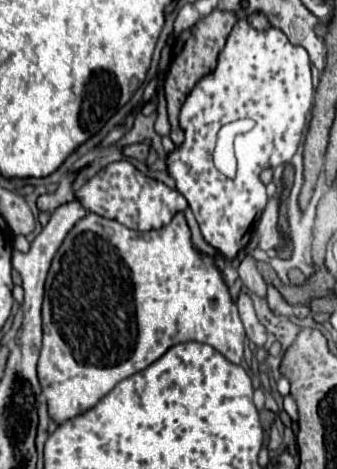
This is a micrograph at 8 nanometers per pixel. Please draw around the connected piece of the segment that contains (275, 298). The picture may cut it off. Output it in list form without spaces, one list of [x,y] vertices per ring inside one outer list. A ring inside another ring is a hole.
[[[268,287],[268,305],[276,315],[302,315],[302,311],[298,311],[296,305],[288,305],[274,287]]]

